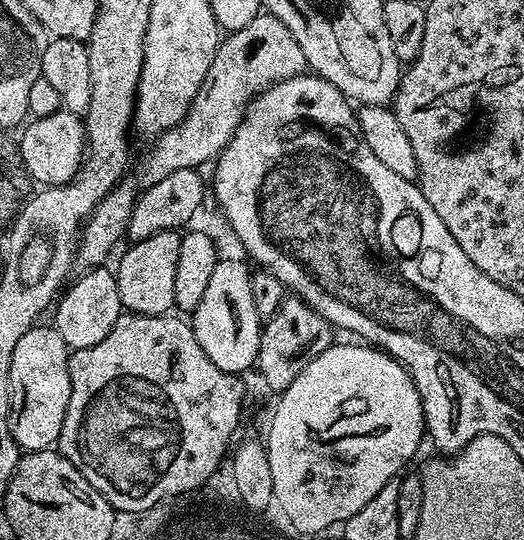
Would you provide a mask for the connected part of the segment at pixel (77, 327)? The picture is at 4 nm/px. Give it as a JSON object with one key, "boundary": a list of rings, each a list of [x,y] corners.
{"boundary":[[[107,265],[88,268],[83,273],[72,287],[69,285],[59,295],[54,306],[55,328],[69,351],[94,348],[94,344],[100,343],[105,336],[110,336],[110,328],[114,328],[122,313],[115,273]]]}

